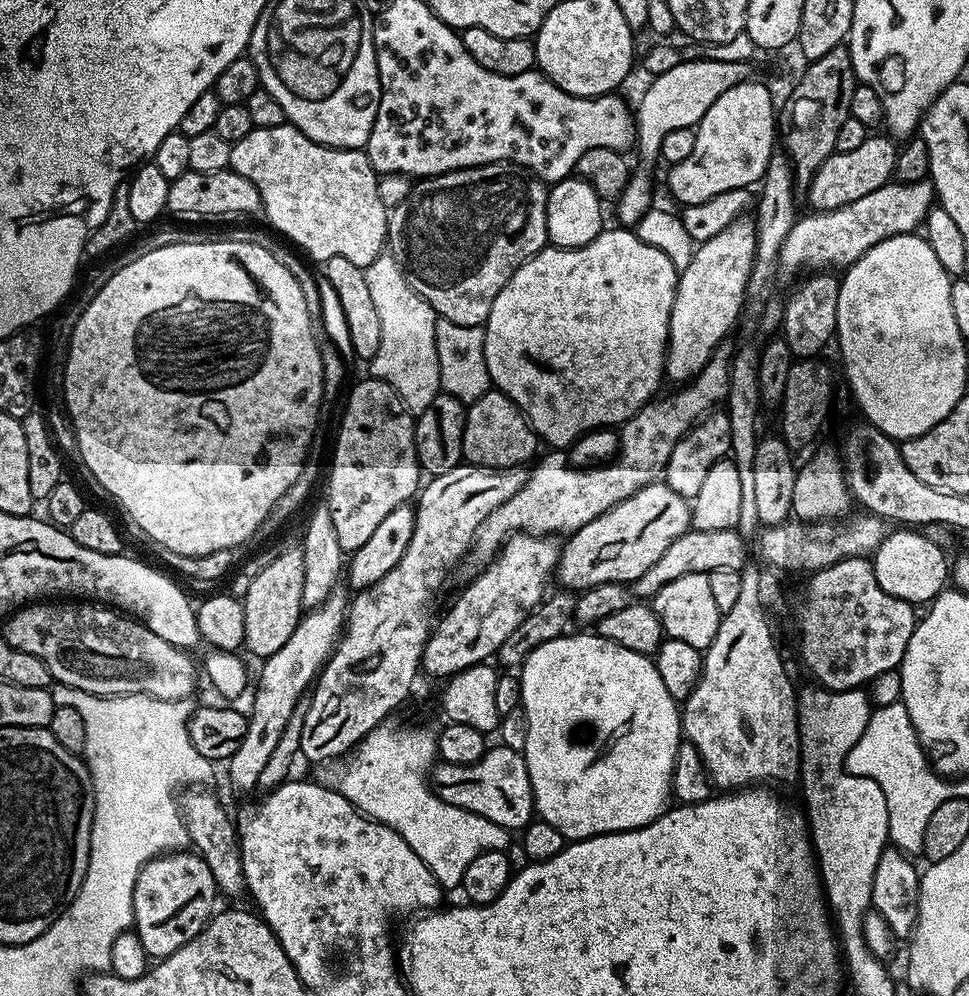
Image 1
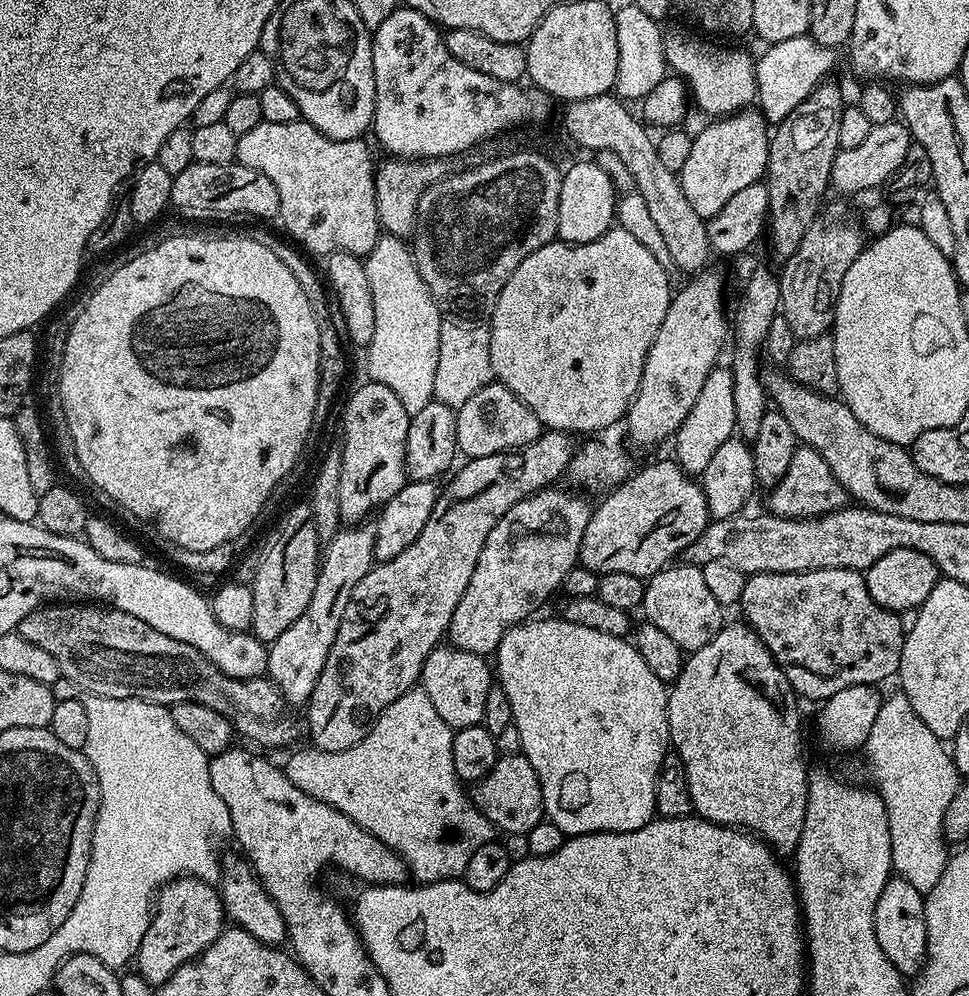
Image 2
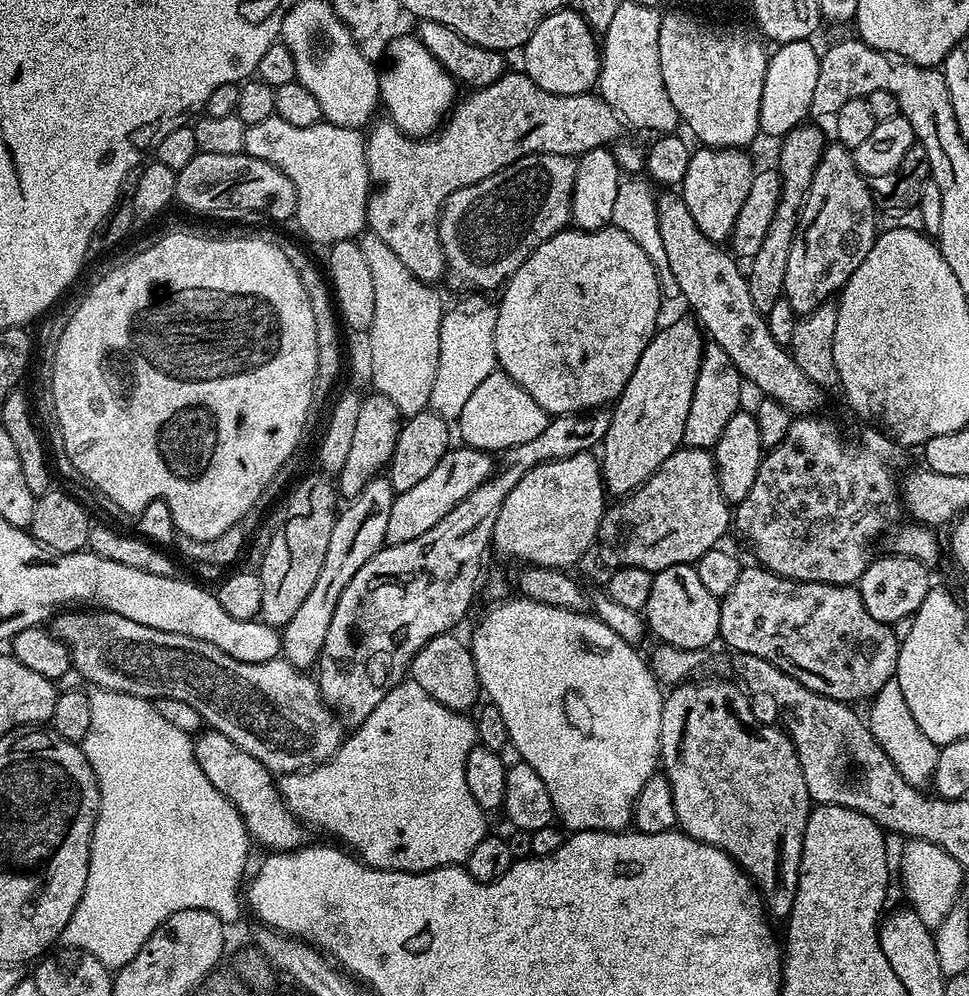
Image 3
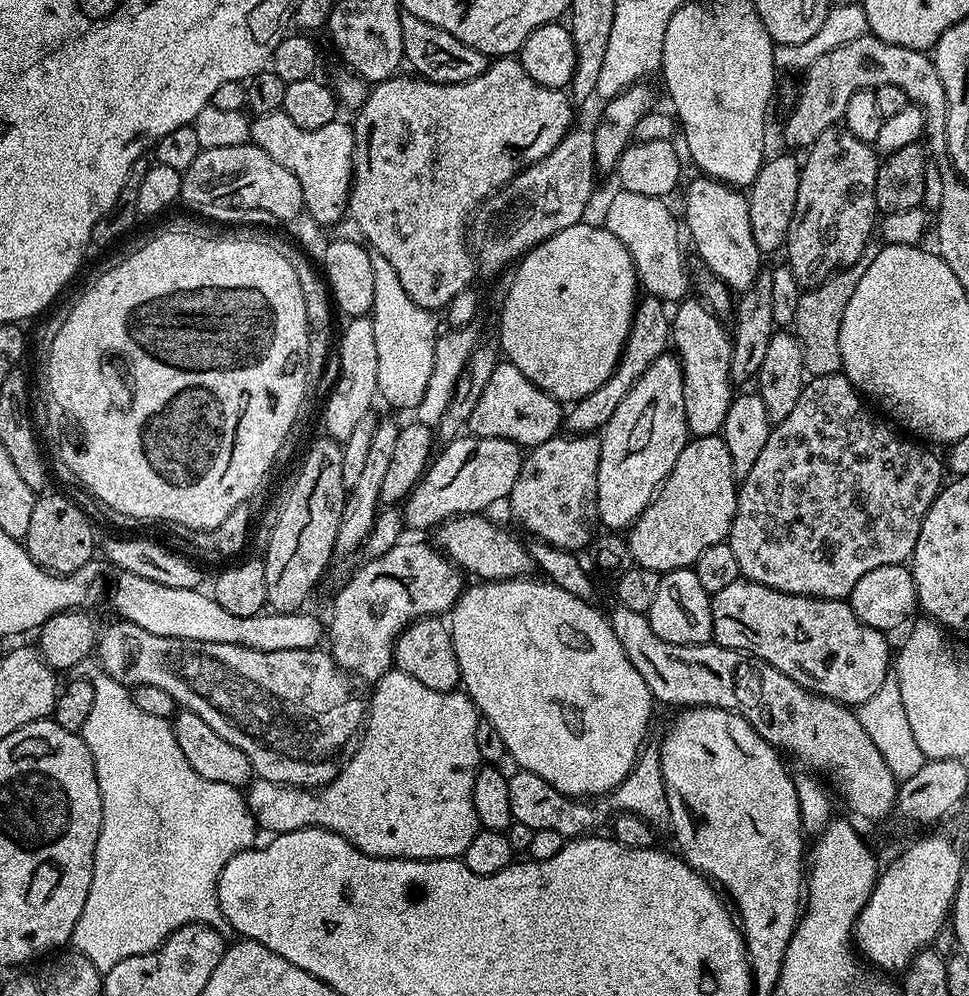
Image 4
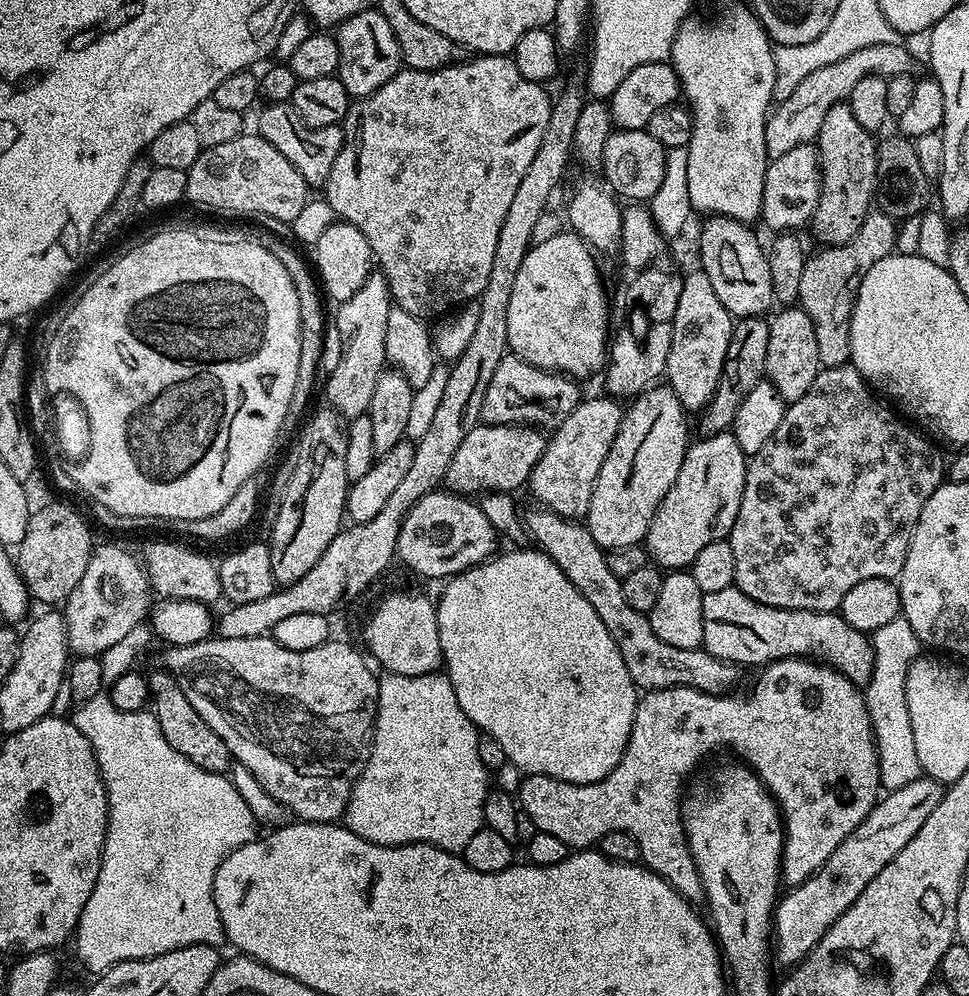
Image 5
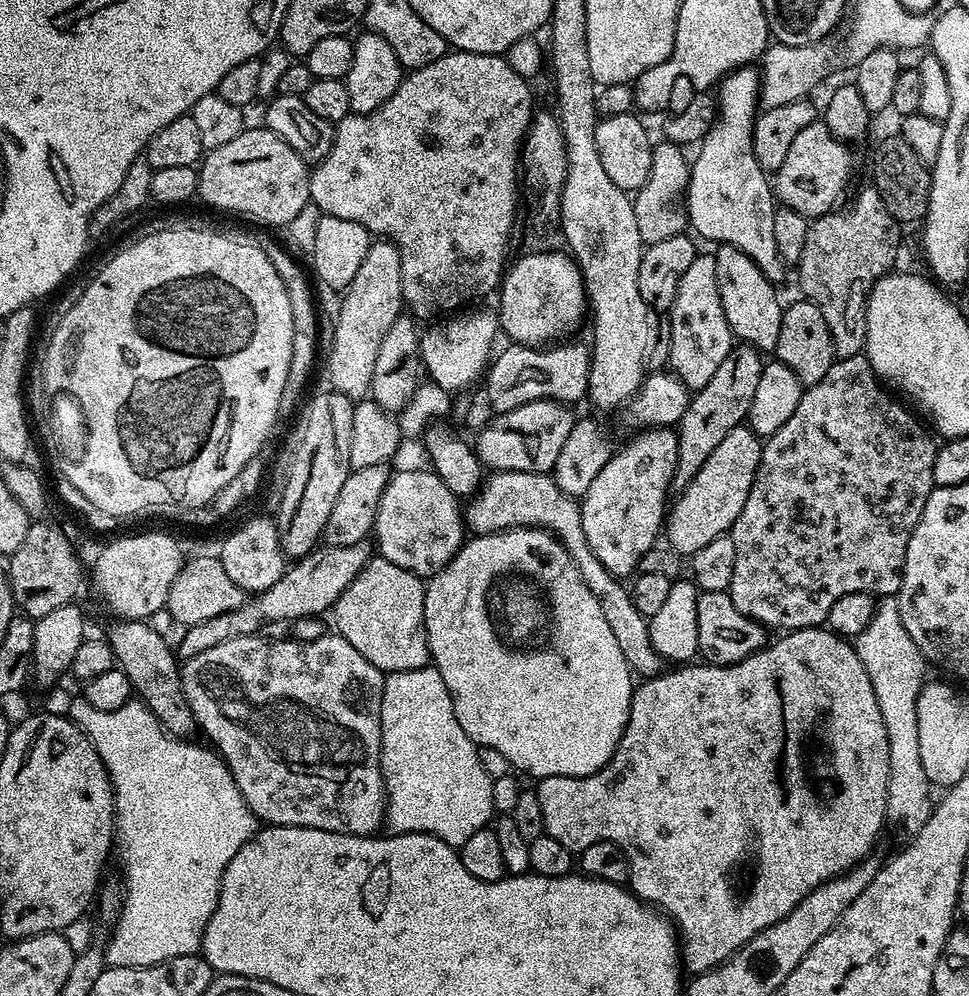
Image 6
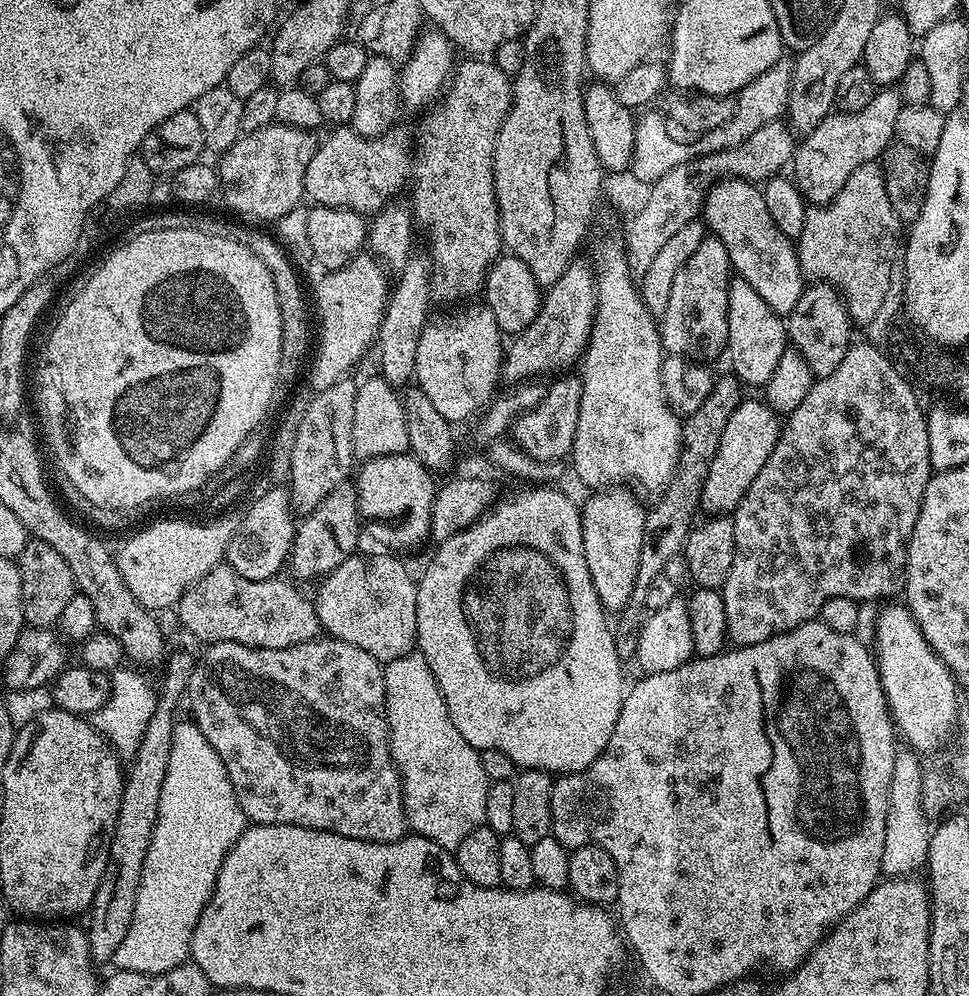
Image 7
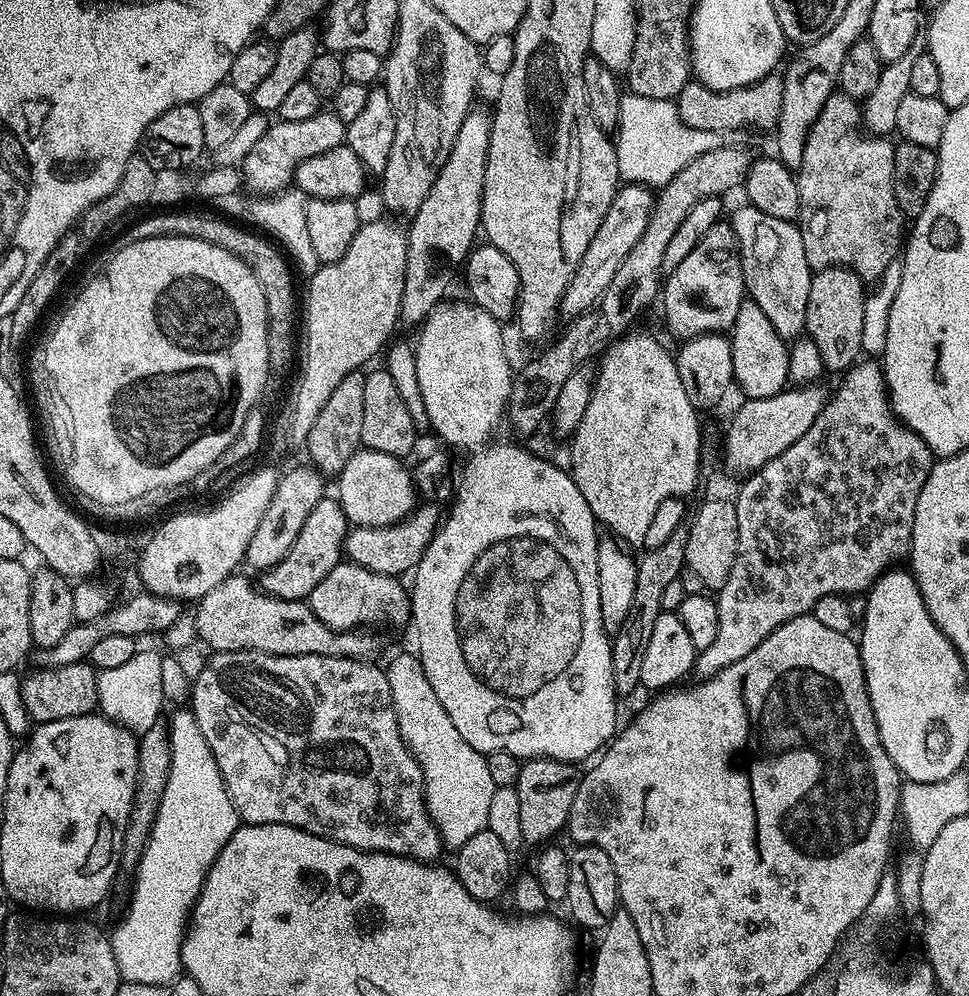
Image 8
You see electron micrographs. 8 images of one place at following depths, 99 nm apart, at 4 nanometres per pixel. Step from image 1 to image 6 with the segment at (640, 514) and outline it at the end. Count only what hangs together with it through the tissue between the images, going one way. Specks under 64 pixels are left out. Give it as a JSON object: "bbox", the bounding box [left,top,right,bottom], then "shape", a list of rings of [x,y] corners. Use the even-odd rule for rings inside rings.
{"bbox":[667,426,761,558],"shape":[[[747,426],[730,430],[730,434],[718,442],[714,452],[702,462],[698,474],[694,474],[692,481],[667,509],[667,547],[679,552],[681,557],[690,558],[702,550],[702,546],[714,542],[714,538],[731,533],[738,514],[742,514],[742,506],[746,506],[746,494],[750,494],[750,486],[756,477],[761,447],[761,437]]]}

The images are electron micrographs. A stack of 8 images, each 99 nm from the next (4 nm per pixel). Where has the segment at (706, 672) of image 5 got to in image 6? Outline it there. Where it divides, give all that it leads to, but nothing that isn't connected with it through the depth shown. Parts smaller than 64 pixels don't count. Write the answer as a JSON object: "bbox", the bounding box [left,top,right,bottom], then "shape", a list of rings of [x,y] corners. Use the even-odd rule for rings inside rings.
{"bbox":[463,470,662,678],"shape":[[[526,470],[493,471],[492,476],[483,481],[480,491],[467,501],[463,509],[467,531],[472,536],[489,536],[492,532],[506,532],[510,528],[542,528],[552,533],[570,554],[572,564],[582,574],[582,582],[590,588],[590,594],[598,598],[598,606],[602,606],[602,614],[618,647],[622,649],[622,658],[626,658],[628,667],[640,678],[659,676],[662,671],[662,657],[654,650],[648,633],[648,620],[638,614],[638,606],[634,606],[632,593],[622,585],[621,577],[610,574],[598,558],[594,558],[594,550],[590,550],[590,542],[586,542],[586,530],[582,530],[582,510],[580,500],[564,493],[551,475],[546,472],[527,472]]]}

